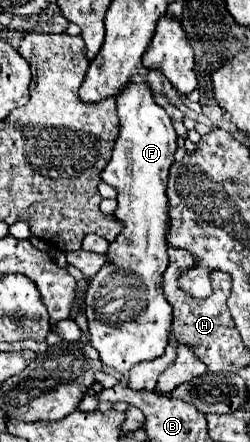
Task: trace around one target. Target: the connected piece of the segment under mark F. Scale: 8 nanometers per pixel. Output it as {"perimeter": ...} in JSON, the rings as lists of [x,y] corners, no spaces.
{"perimeter":[[[128,82],[120,94],[118,94],[118,118],[120,118],[120,220],[124,222],[124,232],[120,234],[120,326],[110,326],[110,270],[102,268],[90,282],[88,292],[86,292],[86,316],[88,316],[88,332],[90,332],[90,344],[98,350],[100,360],[114,368],[120,374],[126,374],[130,370],[132,364],[142,362],[142,360],[154,360],[158,356],[164,354],[164,348],[168,346],[170,340],[170,326],[172,326],[172,306],[166,302],[164,292],[162,292],[162,274],[168,266],[168,254],[166,254],[166,230],[168,230],[168,200],[166,200],[166,180],[168,180],[168,170],[174,162],[174,152],[176,152],[176,130],[172,126],[170,116],[164,112],[162,106],[158,106],[154,102],[154,92],[150,88],[150,84],[132,84]]]}

